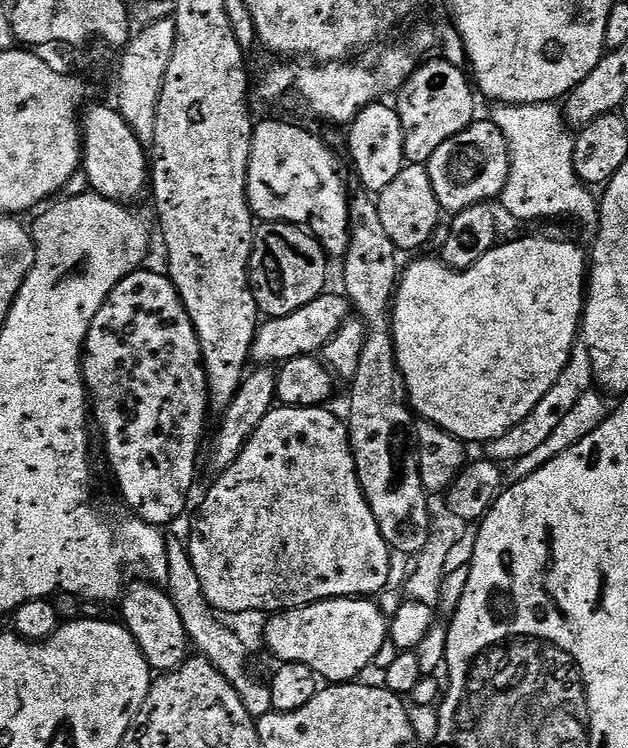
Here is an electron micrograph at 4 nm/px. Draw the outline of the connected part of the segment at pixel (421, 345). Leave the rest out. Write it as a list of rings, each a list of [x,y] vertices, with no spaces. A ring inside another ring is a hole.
[[[520,236],[509,244],[497,243],[485,256],[478,258],[474,266],[457,270],[448,268],[439,258],[416,260],[401,271],[396,285],[396,295],[392,305],[392,341],[396,347],[396,367],[400,370],[403,391],[411,411],[421,421],[436,424],[459,440],[487,442],[497,439],[508,429],[520,423],[534,410],[536,404],[546,396],[547,390],[556,382],[560,372],[571,356],[571,350],[580,336],[580,318],[584,315],[586,281],[590,271],[590,260],[572,240],[559,240],[556,236]]]

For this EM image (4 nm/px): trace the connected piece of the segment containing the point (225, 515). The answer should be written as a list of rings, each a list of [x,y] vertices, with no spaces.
[[[287,406],[273,407],[272,411],[262,418],[258,430],[250,434],[246,446],[234,458],[229,468],[223,469],[220,476],[208,488],[200,509],[195,509],[192,526],[186,545],[190,562],[201,582],[202,594],[206,602],[217,613],[222,612],[264,612],[275,614],[286,612],[289,608],[301,608],[307,604],[317,604],[319,600],[337,600],[338,598],[372,598],[388,584],[388,575],[392,572],[393,553],[388,543],[382,538],[382,530],[378,530],[378,522],[374,522],[374,514],[364,497],[362,486],[358,482],[356,463],[352,447],[348,441],[348,425],[331,412],[331,407],[317,406],[315,408],[290,408]]]

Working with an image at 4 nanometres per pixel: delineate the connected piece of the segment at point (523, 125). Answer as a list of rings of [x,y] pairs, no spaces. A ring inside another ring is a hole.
[[[557,103],[540,104],[496,104],[490,113],[492,123],[498,126],[507,144],[507,154],[510,158],[510,172],[506,184],[498,197],[499,204],[516,220],[530,222],[558,216],[578,218],[586,226],[588,235],[595,235],[600,226],[599,199],[587,185],[578,178],[574,170],[573,146],[575,139],[564,119],[563,109]]]

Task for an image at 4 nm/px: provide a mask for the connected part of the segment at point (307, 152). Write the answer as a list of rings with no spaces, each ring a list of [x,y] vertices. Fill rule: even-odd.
[[[264,120],[252,130],[252,149],[248,167],[248,206],[260,222],[279,222],[306,226],[307,231],[319,240],[325,253],[332,258],[343,257],[348,249],[348,202],[350,192],[344,189],[340,177],[340,164],[336,156],[315,136],[296,124],[284,120]]]

